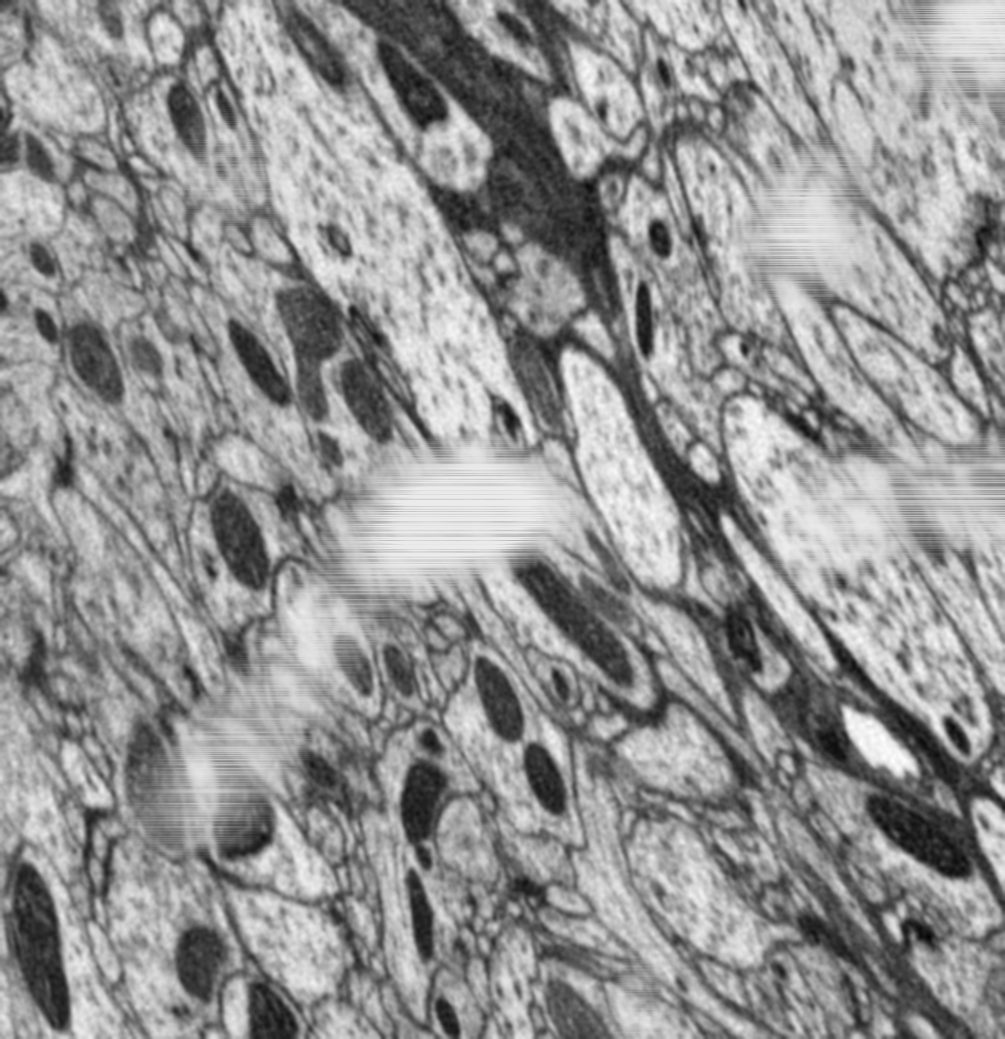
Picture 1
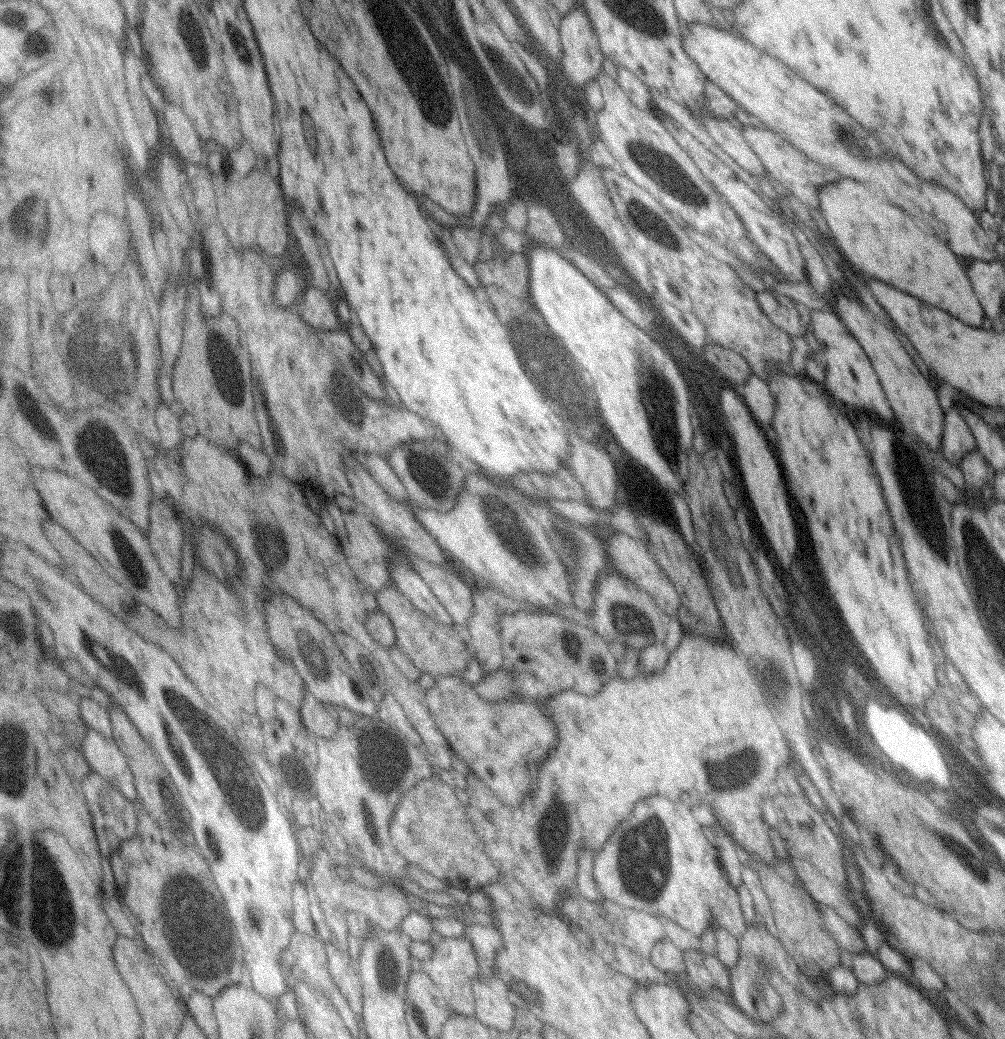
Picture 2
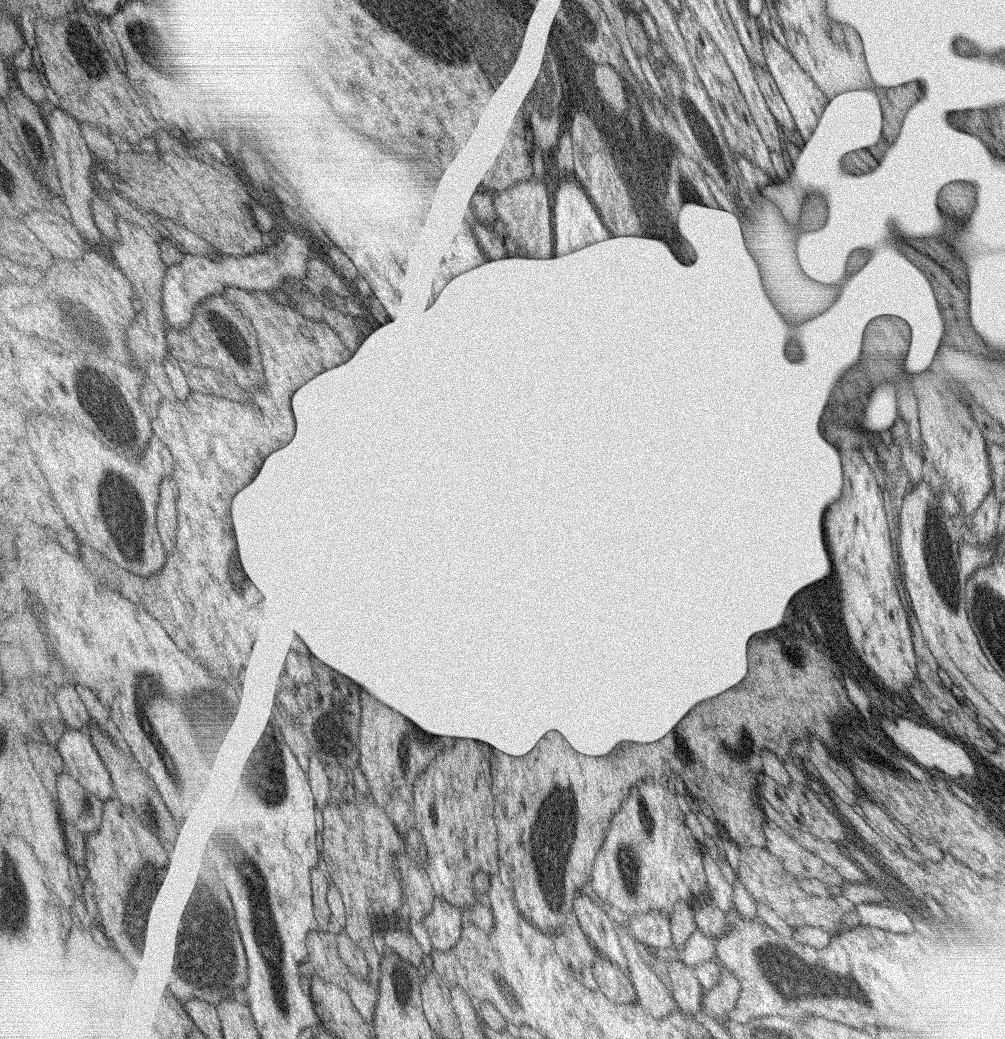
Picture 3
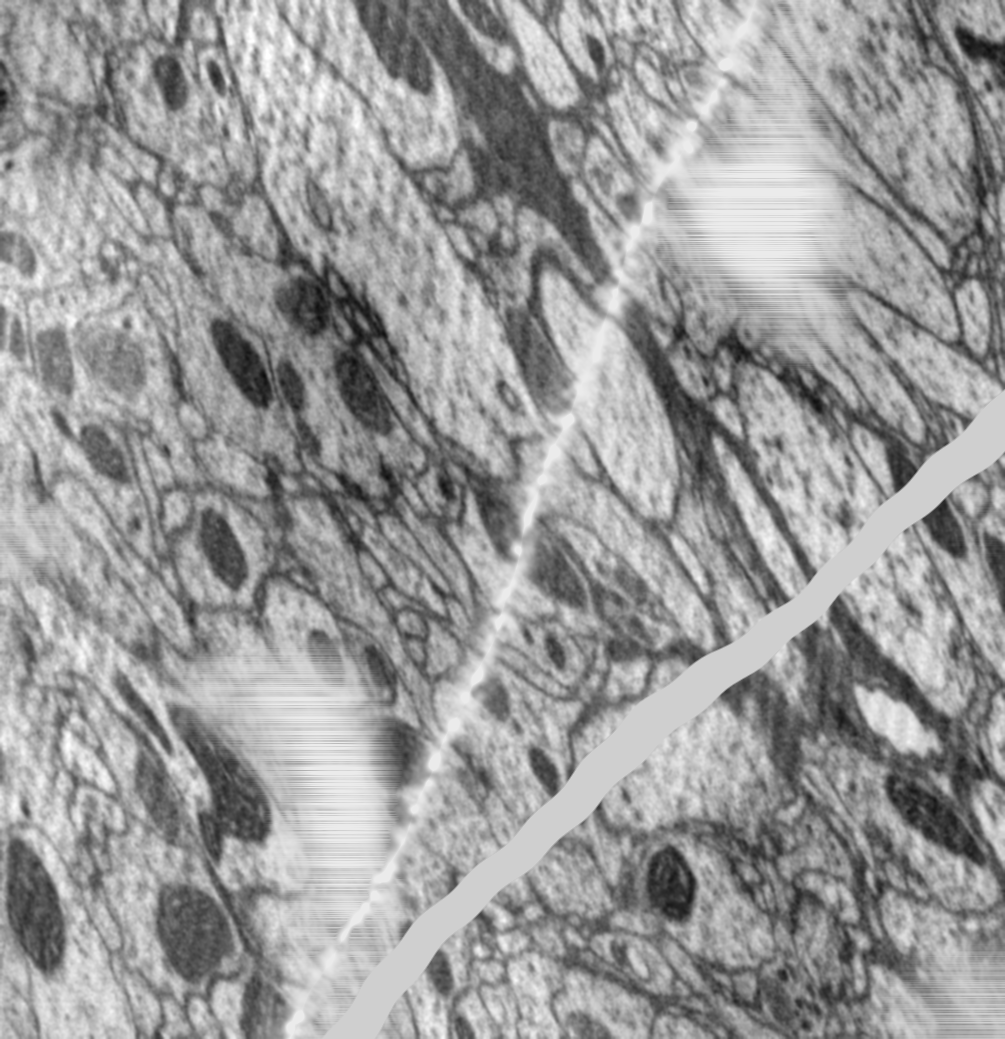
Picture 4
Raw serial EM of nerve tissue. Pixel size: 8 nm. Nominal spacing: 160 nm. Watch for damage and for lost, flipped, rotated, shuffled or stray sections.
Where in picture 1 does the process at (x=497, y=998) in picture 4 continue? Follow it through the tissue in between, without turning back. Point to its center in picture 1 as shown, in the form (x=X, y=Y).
(x=476, y=969)

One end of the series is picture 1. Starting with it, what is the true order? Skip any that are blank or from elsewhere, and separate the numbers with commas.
1, 4, 2, 3

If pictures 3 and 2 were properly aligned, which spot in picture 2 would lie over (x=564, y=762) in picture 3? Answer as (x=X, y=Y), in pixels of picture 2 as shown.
(x=547, y=769)

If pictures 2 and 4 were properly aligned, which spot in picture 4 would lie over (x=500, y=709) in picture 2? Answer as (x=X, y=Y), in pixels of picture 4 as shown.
(x=492, y=688)

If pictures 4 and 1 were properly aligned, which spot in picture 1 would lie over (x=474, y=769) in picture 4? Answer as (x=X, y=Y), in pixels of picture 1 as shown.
(x=472, y=769)

